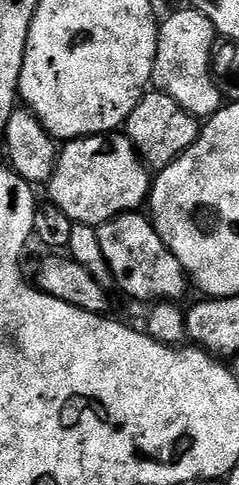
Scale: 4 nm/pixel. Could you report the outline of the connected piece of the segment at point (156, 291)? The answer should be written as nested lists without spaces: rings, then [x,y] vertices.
[[[140,211],[124,213],[99,226],[102,255],[106,255],[106,263],[110,263],[112,280],[117,286],[120,284],[120,289],[126,296],[133,297],[136,301],[179,302],[179,297],[190,289],[188,275],[170,251],[170,247],[162,243],[151,220],[142,214]]]

